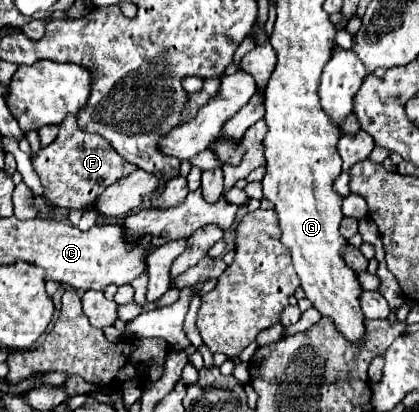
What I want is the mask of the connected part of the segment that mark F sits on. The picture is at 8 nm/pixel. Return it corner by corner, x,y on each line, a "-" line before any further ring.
66,116
64,124
60,124
58,138
32,158
32,166
42,180
46,196
66,210
90,208
106,186
136,170
136,166
126,162
102,136
82,132
76,124
76,116

